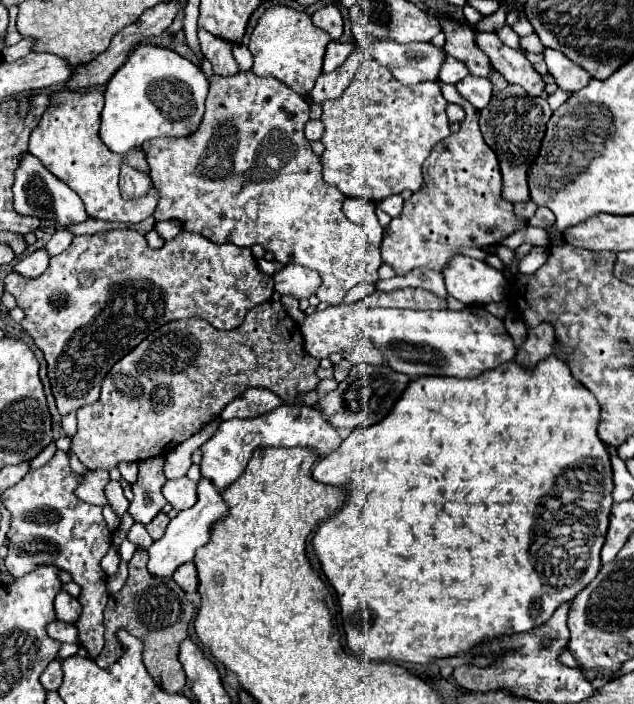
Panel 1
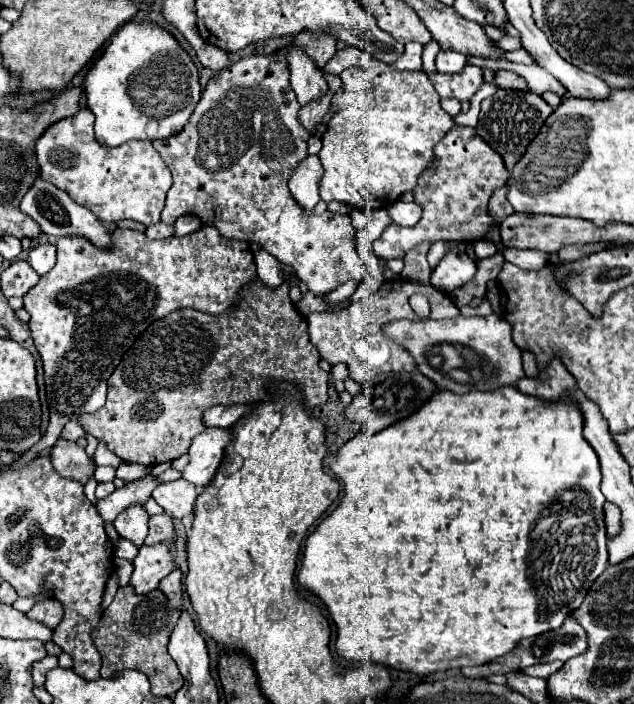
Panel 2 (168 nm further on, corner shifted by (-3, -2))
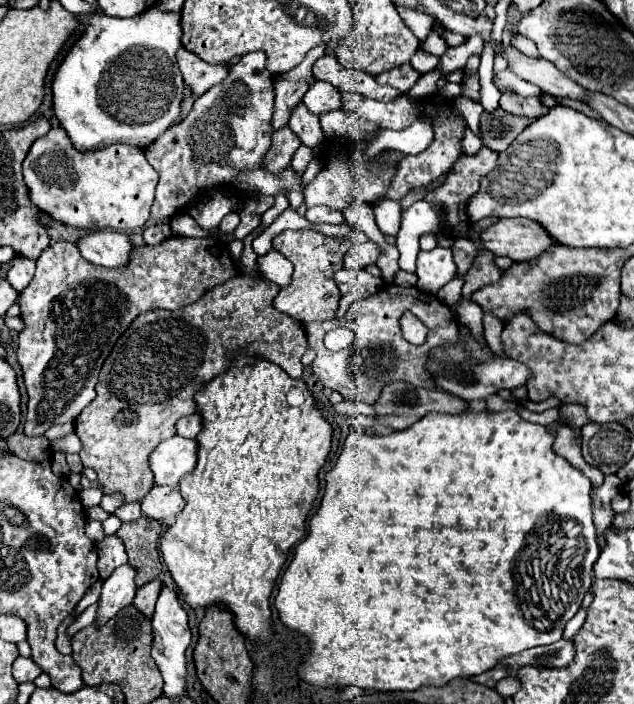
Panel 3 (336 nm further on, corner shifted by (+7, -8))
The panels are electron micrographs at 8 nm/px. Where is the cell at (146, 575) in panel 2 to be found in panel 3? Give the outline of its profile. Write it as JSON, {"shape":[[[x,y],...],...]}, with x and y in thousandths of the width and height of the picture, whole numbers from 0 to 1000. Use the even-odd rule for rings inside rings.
{"shape":[[[196,801],[196,804],[186,804],[177,813],[177,818],[164,827],[161,844],[158,844],[158,861],[155,861],[155,872],[151,872],[155,886],[170,884],[174,878],[180,878],[186,872],[186,866],[208,858],[215,838],[218,838],[215,815],[218,813],[208,801]]]}

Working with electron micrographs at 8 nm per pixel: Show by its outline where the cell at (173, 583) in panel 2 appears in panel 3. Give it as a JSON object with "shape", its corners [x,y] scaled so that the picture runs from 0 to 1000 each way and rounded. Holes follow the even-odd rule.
{"shape":[[[240,824],[237,830],[227,830],[218,841],[215,841],[215,849],[211,849],[211,861],[218,861],[218,866],[224,866],[224,872],[230,875],[240,875],[243,872],[243,861],[246,861],[246,852],[252,847],[252,838],[256,838],[256,824]]]}

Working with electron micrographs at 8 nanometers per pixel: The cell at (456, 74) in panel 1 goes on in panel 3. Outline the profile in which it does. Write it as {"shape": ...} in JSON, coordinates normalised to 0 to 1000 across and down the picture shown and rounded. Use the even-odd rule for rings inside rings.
{"shape":[[[659,71],[659,74],[647,82],[647,91],[650,91],[659,102],[672,105],[672,102],[678,102],[678,99],[685,99],[685,97],[691,94],[691,82],[681,80],[681,77],[675,77],[675,74],[669,74],[669,71]]]}

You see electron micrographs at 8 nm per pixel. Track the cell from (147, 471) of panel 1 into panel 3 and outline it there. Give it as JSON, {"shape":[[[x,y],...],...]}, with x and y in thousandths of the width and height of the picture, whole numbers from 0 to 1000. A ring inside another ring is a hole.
{"shape":[[[186,759],[167,761],[161,770],[151,773],[151,778],[155,778],[155,810],[158,810],[161,824],[170,821],[186,804],[202,798],[199,776]]]}

